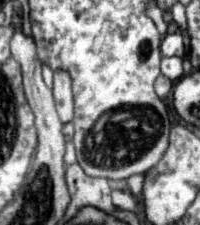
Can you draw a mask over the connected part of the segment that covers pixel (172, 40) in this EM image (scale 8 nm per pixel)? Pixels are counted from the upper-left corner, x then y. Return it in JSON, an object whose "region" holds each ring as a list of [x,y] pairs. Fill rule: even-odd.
{"region":[[[180,32],[166,34],[162,40],[162,54],[164,56],[184,56],[184,40]]]}

